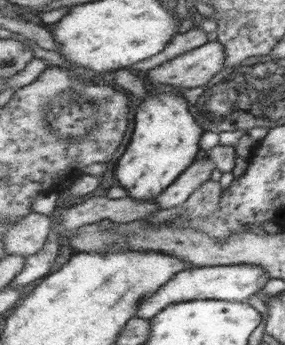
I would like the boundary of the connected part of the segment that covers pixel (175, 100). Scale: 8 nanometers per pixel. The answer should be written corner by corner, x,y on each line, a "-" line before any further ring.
157,87
136,112
136,128
115,167
115,176
126,194
137,200
161,195
194,164
204,128
192,116
188,100
172,87

